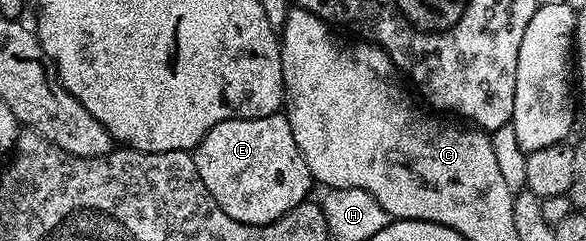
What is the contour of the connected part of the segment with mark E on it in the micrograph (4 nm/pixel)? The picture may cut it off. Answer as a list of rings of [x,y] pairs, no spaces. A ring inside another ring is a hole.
[[[275,111],[261,117],[217,121],[192,150],[194,166],[210,197],[232,219],[245,225],[267,225],[307,200],[312,186],[310,168],[292,135],[289,119]]]

